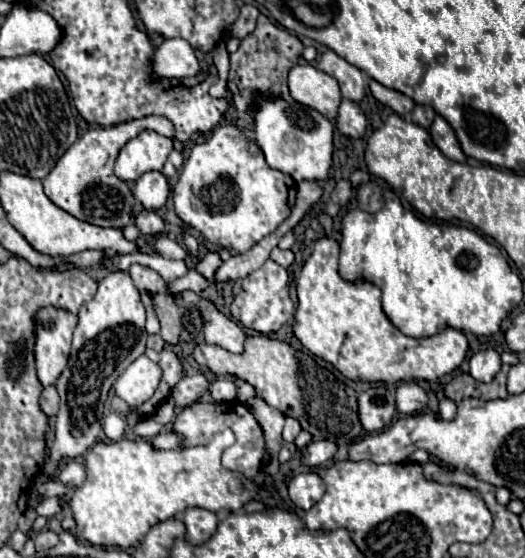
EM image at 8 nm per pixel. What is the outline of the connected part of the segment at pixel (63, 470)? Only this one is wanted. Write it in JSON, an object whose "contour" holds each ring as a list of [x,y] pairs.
{"contour":[[[71,460],[59,468],[59,472],[55,474],[55,480],[59,480],[61,484],[65,484],[69,488],[79,488],[85,482],[85,468],[83,468],[83,464]]]}

